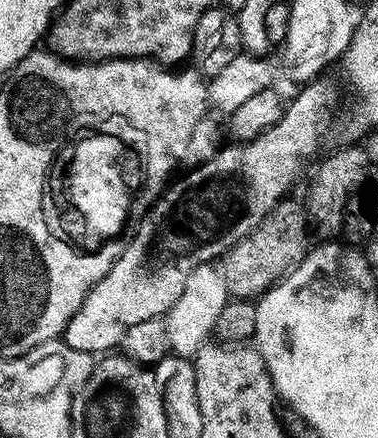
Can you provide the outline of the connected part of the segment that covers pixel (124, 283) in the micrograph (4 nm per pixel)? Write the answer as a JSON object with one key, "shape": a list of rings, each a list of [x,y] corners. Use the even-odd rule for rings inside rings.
{"shape":[[[322,75],[308,82],[301,90],[302,93],[294,101],[288,102],[285,114],[275,127],[268,129],[254,141],[226,144],[204,167],[196,168],[199,170],[191,174],[182,185],[174,184],[161,200],[153,204],[140,225],[136,226],[133,238],[119,255],[111,271],[107,271],[101,282],[89,290],[79,311],[66,325],[63,341],[68,348],[82,355],[105,355],[120,346],[123,335],[127,335],[127,331],[131,331],[135,323],[150,321],[152,317],[164,318],[175,299],[183,295],[187,275],[191,275],[195,267],[224,258],[232,245],[255,231],[255,227],[263,223],[265,216],[280,201],[286,200],[288,193],[285,192],[300,179],[309,160],[320,151],[321,140],[329,133],[333,108],[337,105],[337,85],[329,75]]]}

